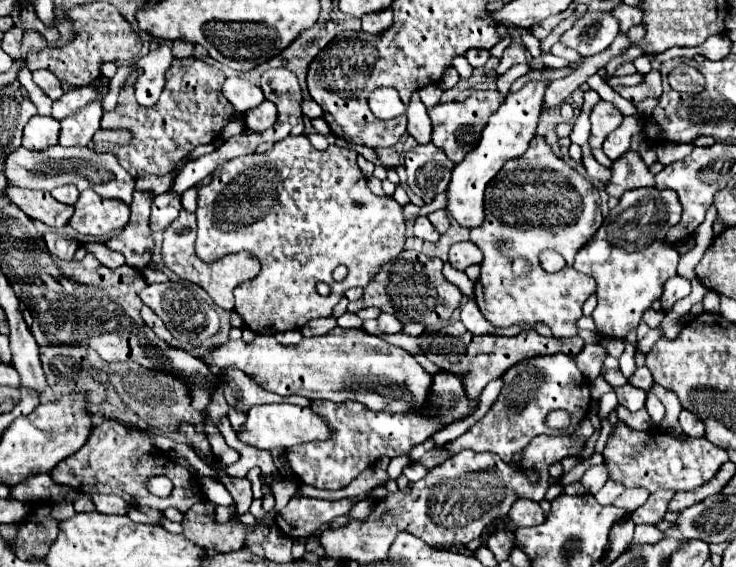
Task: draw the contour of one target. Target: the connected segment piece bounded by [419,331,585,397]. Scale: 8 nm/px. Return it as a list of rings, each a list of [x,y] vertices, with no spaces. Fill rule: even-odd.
[[[467,331],[463,337],[421,335],[419,341],[421,341],[421,353],[425,353],[437,367],[451,371],[465,381],[465,389],[469,397],[479,397],[479,393],[489,381],[499,379],[501,373],[505,373],[505,369],[511,369],[517,361],[525,361],[529,357],[539,357],[539,355],[553,355],[553,353],[565,353],[569,357],[575,357],[585,345],[581,337],[559,341],[559,339],[547,339],[537,331],[521,331],[515,337],[471,335]]]

